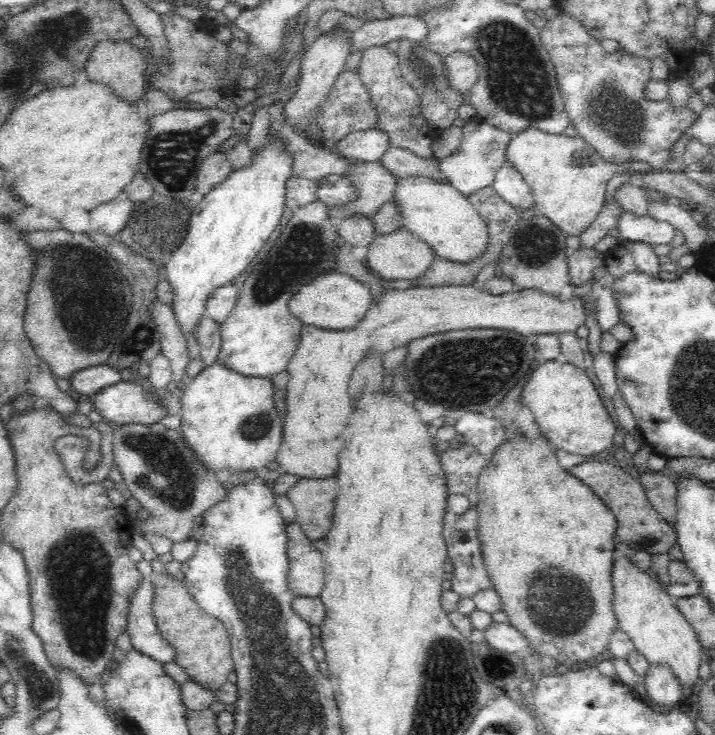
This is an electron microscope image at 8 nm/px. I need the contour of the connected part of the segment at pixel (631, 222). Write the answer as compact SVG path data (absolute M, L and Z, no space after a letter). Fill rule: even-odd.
M624 209L617 216L615 229L618 232L615 238L619 242L648 241L650 244L670 244L677 230L673 224L656 220L648 215L640 216Z

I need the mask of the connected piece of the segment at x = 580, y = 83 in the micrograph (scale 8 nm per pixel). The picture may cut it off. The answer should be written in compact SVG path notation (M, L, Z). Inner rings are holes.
M564 12L548 20L546 27L540 30L540 35L541 42L551 56L555 68L564 110L579 136L592 145L606 162L620 164L620 162L645 160L652 165L652 169L666 169L670 159L668 150L672 148L680 134L690 127L694 118L689 108L673 112L667 99L652 102L643 95L644 85L650 78L651 61L626 54L620 48L614 53L607 53L600 46L600 41L588 35L586 29L576 19Z

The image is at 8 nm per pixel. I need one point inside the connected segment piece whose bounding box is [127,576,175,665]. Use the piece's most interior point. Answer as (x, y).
(141, 628)

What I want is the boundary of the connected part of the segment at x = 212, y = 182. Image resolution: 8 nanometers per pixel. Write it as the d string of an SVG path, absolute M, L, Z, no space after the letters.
M216 151L207 156L202 167L197 170L195 190L206 196L208 192L212 192L220 182L224 182L231 174L228 155L225 152Z

